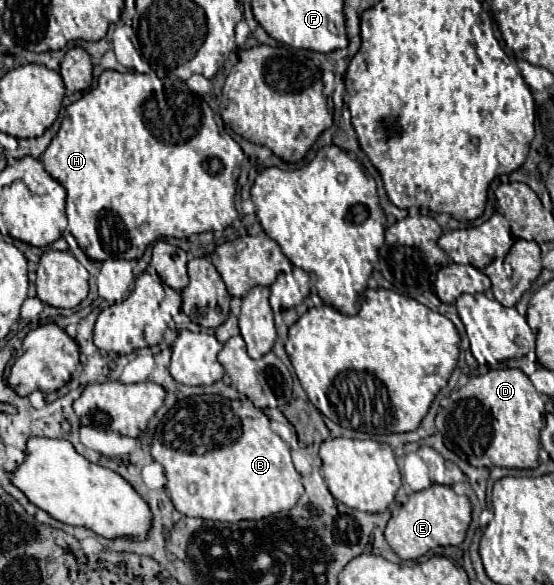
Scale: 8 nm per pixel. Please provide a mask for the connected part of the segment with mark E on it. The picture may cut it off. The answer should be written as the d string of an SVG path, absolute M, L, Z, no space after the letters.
M430 485L424 491L412 493L408 501L396 511L384 531L384 537L392 551L402 559L418 559L434 547L460 545L466 537L472 519L470 501L466 495L456 495L448 485Z

